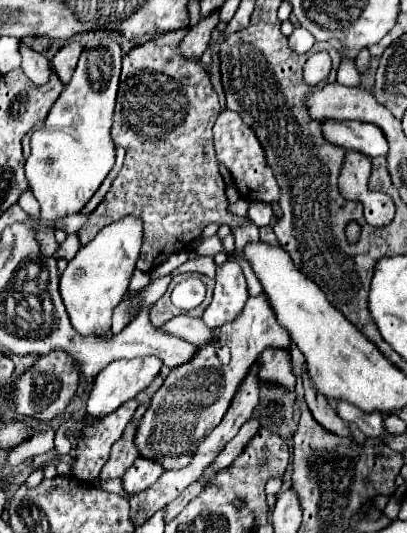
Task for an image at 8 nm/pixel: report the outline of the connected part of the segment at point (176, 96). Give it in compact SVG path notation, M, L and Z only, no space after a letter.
M178 29L174 33L166 33L154 41L148 41L128 55L122 61L122 77L116 101L116 113L112 123L112 141L126 149L126 161L118 177L114 179L110 191L96 207L96 211L88 217L84 227L78 231L80 245L86 245L94 239L94 235L104 227L114 223L120 217L134 215L142 219L144 225L144 241L140 249L140 259L136 263L138 271L150 271L166 261L172 253L186 249L200 231L210 223L226 223L236 227L248 219L228 215L226 207L226 185L218 171L218 161L212 145L212 125L220 113L218 95L210 85L210 77L206 69L196 61L186 61L178 55L178 43L188 33L188 29Z

